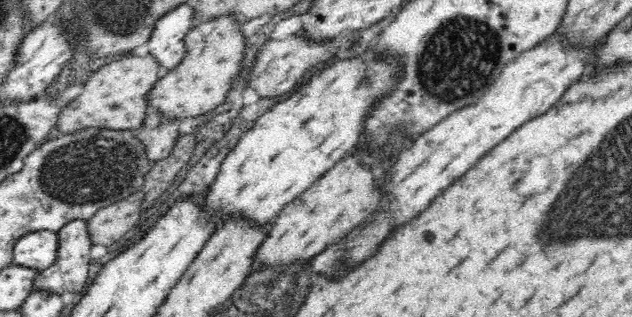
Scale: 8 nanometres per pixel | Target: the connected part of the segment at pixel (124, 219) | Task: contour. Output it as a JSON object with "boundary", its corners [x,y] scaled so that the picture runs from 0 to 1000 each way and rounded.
{"boundary":[[[220,603],[196,634],[158,656],[138,700],[138,732],[146,776],[174,776],[193,760],[193,748],[209,726],[222,678],[226,612]]]}

